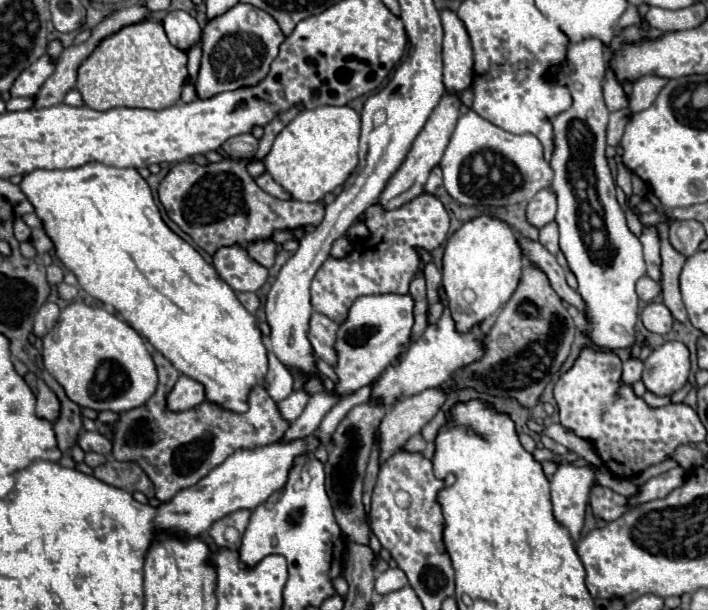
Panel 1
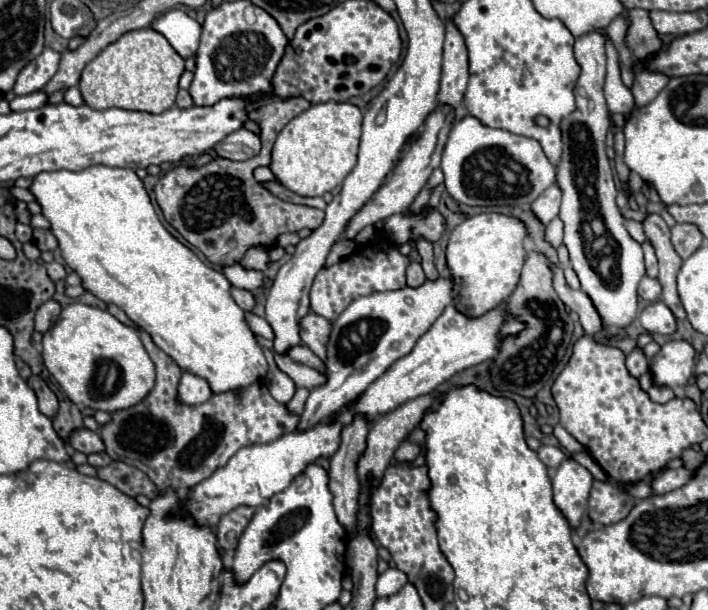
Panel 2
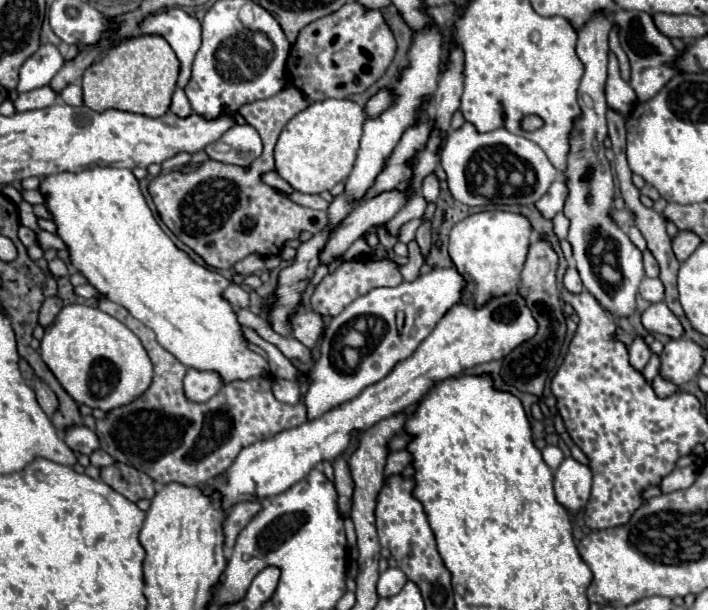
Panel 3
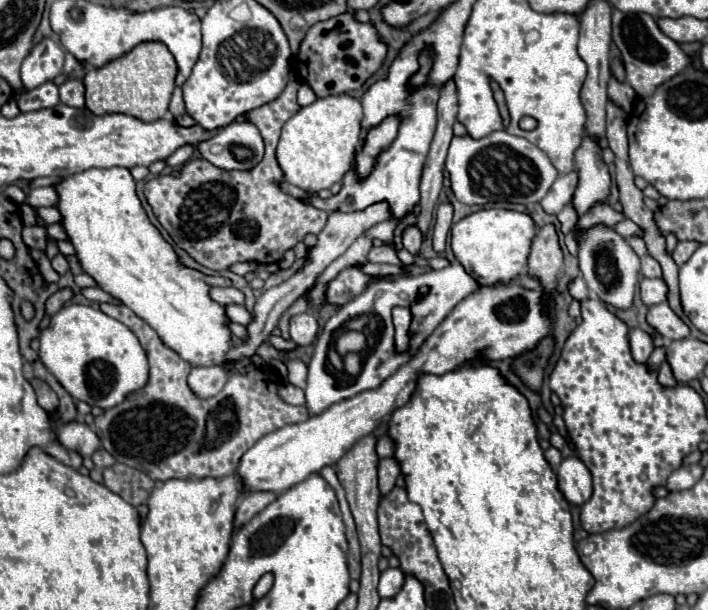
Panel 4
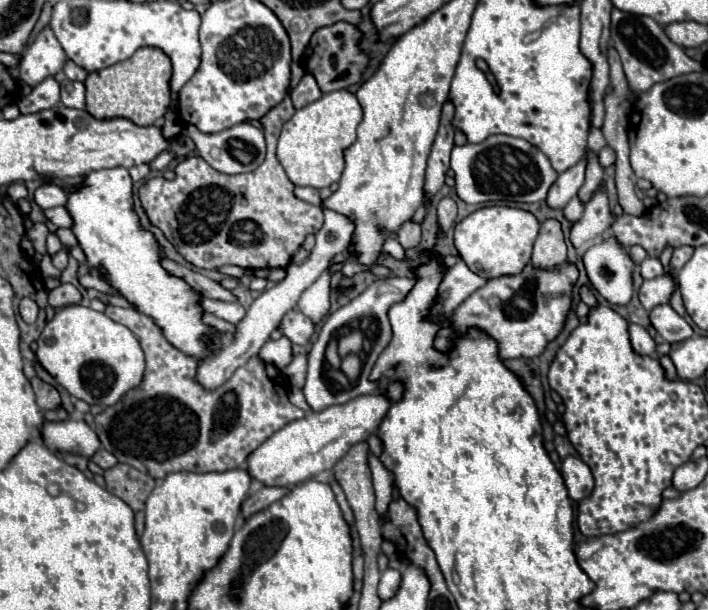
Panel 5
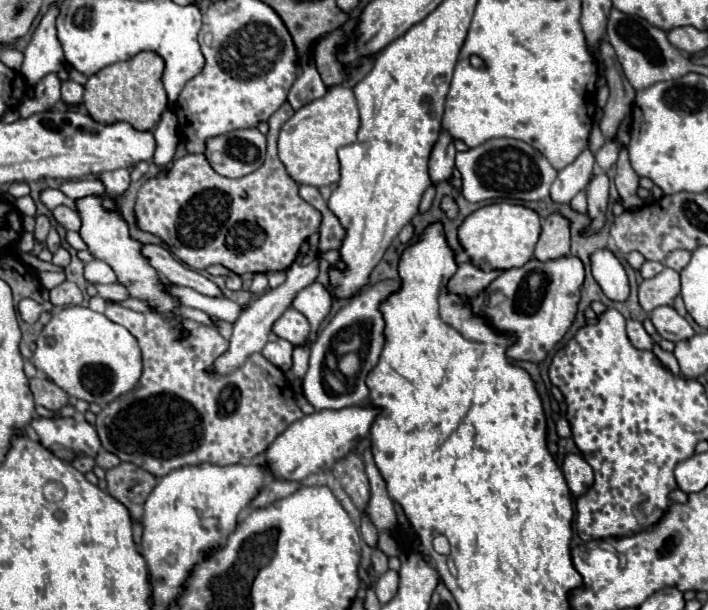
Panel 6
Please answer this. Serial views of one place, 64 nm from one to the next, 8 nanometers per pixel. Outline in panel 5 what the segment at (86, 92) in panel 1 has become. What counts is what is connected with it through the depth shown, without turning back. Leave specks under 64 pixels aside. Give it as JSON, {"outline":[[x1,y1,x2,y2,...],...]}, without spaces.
{"outline":[[140,48,132,58,90,72,86,86,86,110,98,120,128,118,136,126,158,126,170,106,170,60,158,48]]}

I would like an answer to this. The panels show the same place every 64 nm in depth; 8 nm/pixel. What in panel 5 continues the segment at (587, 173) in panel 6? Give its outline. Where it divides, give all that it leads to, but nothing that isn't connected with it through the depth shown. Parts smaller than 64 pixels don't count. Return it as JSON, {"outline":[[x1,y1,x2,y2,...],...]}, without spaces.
{"outline":[[582,158,578,164,574,164,572,168,568,168,566,172,562,172,556,182,552,184,550,192,548,192,548,206,552,208,564,208,568,204,570,198,576,196,576,192,582,188,584,184,584,172,586,172,586,158]]}

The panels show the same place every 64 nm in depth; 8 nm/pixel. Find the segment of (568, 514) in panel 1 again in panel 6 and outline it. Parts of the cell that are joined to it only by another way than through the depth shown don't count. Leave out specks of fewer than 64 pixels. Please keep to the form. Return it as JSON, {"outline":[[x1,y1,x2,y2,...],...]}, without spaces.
{"outline":[[568,454,564,458,562,472,564,472,564,478,566,478,566,482,568,482,574,496,584,494,594,482,594,474,592,474,590,464,578,454]]}

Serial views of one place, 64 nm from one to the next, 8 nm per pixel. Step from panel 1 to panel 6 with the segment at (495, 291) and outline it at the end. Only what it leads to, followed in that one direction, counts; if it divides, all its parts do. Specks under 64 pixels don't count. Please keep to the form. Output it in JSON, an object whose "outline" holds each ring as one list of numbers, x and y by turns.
{"outline":[[488,204,472,212,460,226,458,238,464,246,466,254,470,256,470,262,482,270,508,270,526,264,532,258,534,246,540,236,540,216,520,204]]}

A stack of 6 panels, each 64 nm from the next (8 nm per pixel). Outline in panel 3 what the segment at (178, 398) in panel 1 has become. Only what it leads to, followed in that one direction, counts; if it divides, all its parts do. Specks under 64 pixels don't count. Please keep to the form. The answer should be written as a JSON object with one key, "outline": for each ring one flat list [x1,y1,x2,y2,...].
{"outline":[[190,368,184,378,184,392,194,402,210,400,224,386,218,372,200,372]]}

